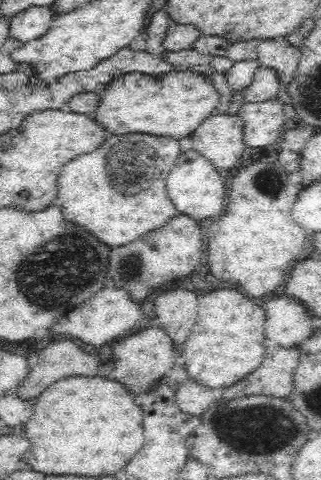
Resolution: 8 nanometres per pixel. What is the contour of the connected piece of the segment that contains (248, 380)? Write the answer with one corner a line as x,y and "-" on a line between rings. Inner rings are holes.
266,339
264,345
266,353
263,363
235,385
220,391
221,398
257,394
287,398
293,394
293,375
300,363
299,349
285,349
270,339

